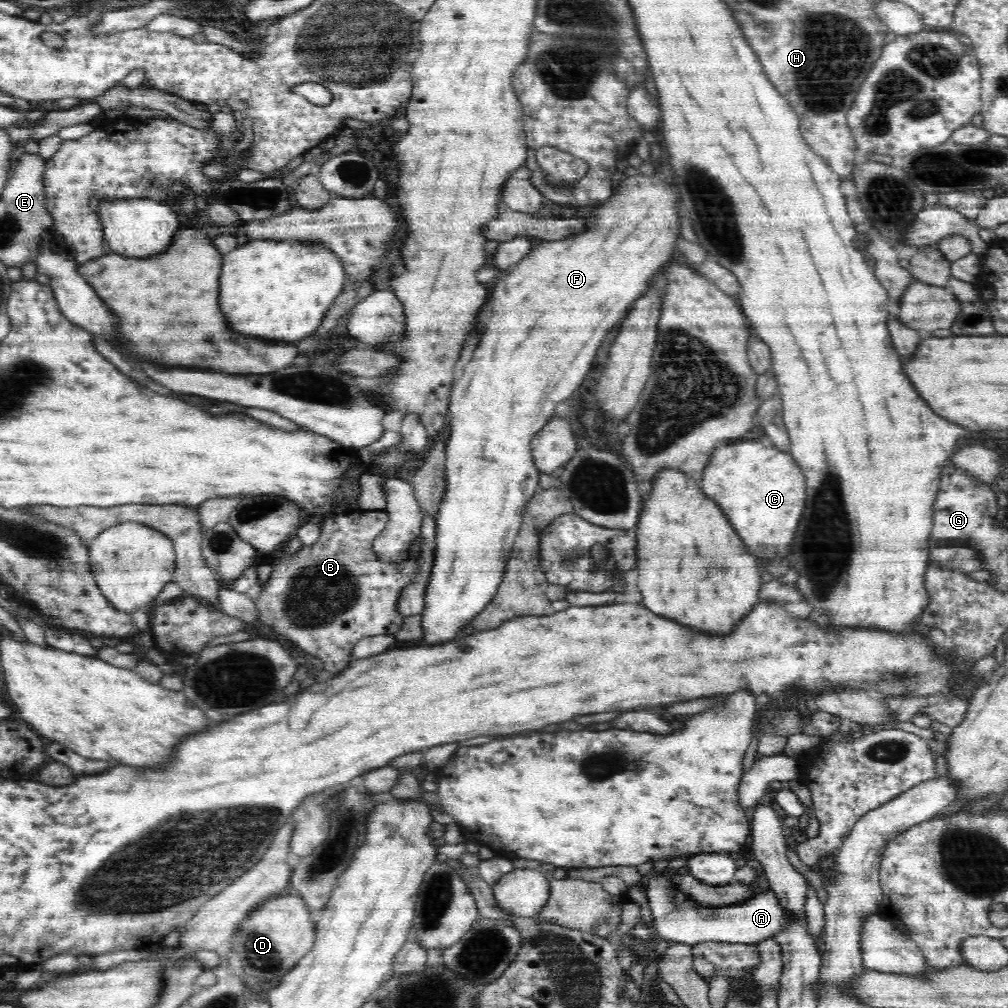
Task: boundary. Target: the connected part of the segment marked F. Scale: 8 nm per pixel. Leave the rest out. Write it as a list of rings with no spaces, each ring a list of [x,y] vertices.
[[[658,172],[656,176],[630,176],[624,178],[618,186],[618,192],[610,196],[606,204],[594,210],[594,216],[588,218],[588,228],[586,232],[580,232],[578,235],[566,236],[563,239],[554,241],[542,241],[540,246],[534,246],[530,252],[522,257],[510,274],[506,276],[504,282],[498,282],[492,296],[492,318],[486,324],[484,334],[481,334],[474,358],[470,359],[464,367],[464,373],[457,383],[453,384],[451,397],[449,400],[450,418],[450,438],[448,444],[445,444],[445,491],[435,516],[436,523],[436,548],[433,567],[424,595],[426,608],[423,608],[422,628],[424,628],[424,640],[426,644],[440,644],[442,640],[454,640],[456,634],[464,628],[464,624],[471,622],[477,615],[480,615],[486,604],[494,598],[496,590],[500,587],[500,582],[504,577],[507,560],[510,559],[510,552],[514,544],[518,531],[522,524],[522,516],[525,516],[527,504],[532,500],[532,496],[543,490],[539,483],[541,472],[536,468],[531,453],[531,442],[533,436],[549,421],[554,418],[556,405],[559,402],[569,402],[573,393],[578,389],[582,380],[588,372],[592,372],[591,364],[596,358],[596,350],[602,344],[606,334],[620,320],[620,317],[627,314],[633,302],[640,298],[650,287],[648,280],[657,275],[660,269],[664,268],[670,256],[674,254],[676,238],[680,234],[680,196],[672,188],[674,177],[668,172]]]

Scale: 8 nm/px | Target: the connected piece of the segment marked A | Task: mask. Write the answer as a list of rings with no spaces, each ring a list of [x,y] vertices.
[[[664,868],[648,881],[646,890],[648,903],[652,911],[652,926],[643,927],[651,930],[648,939],[640,939],[638,946],[617,945],[618,962],[628,971],[633,964],[640,964],[639,960],[654,949],[659,940],[675,941],[689,945],[698,943],[731,943],[758,944],[775,936],[791,923],[791,914],[780,904],[777,896],[770,890],[762,895],[752,896],[750,900],[729,908],[703,908],[687,898],[684,893],[670,891],[672,885],[665,880],[665,876],[678,875],[676,870]]]

